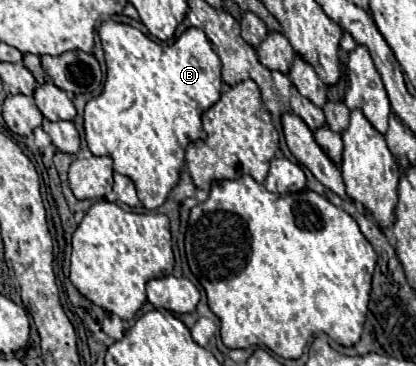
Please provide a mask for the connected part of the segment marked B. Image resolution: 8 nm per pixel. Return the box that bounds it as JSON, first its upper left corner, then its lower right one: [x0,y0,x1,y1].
[84,20,222,210]

